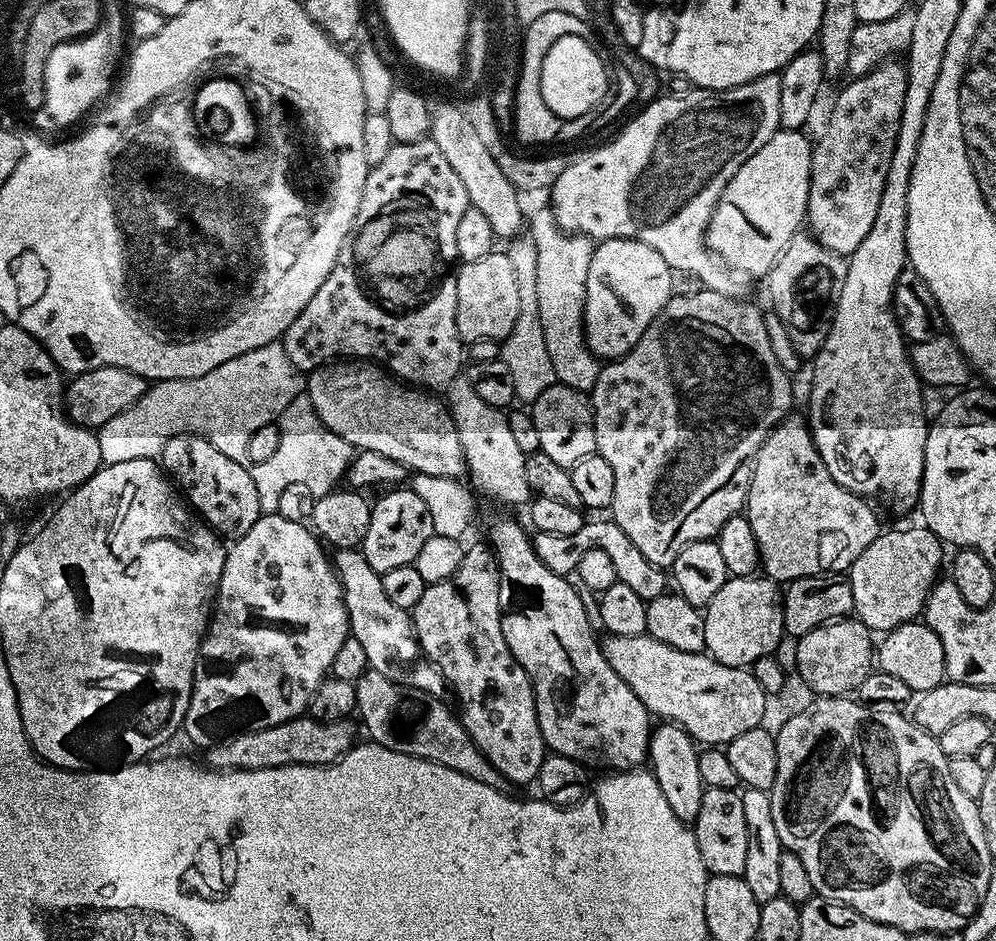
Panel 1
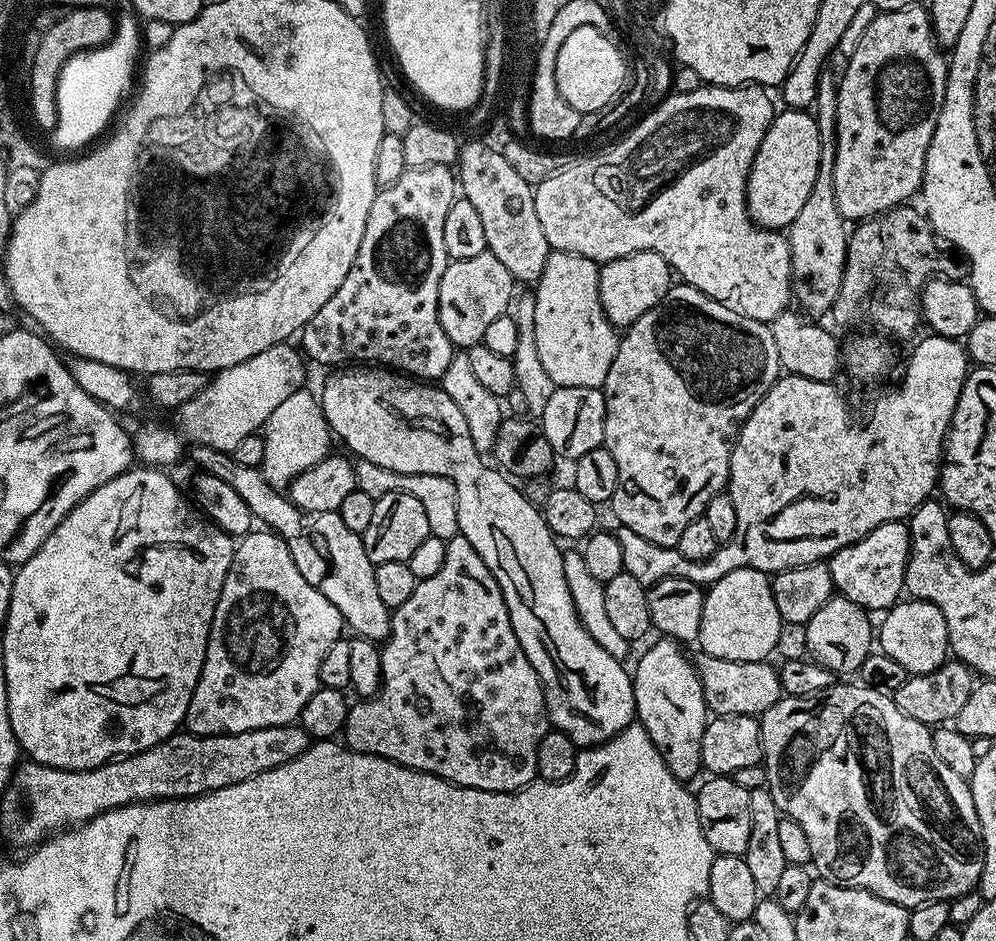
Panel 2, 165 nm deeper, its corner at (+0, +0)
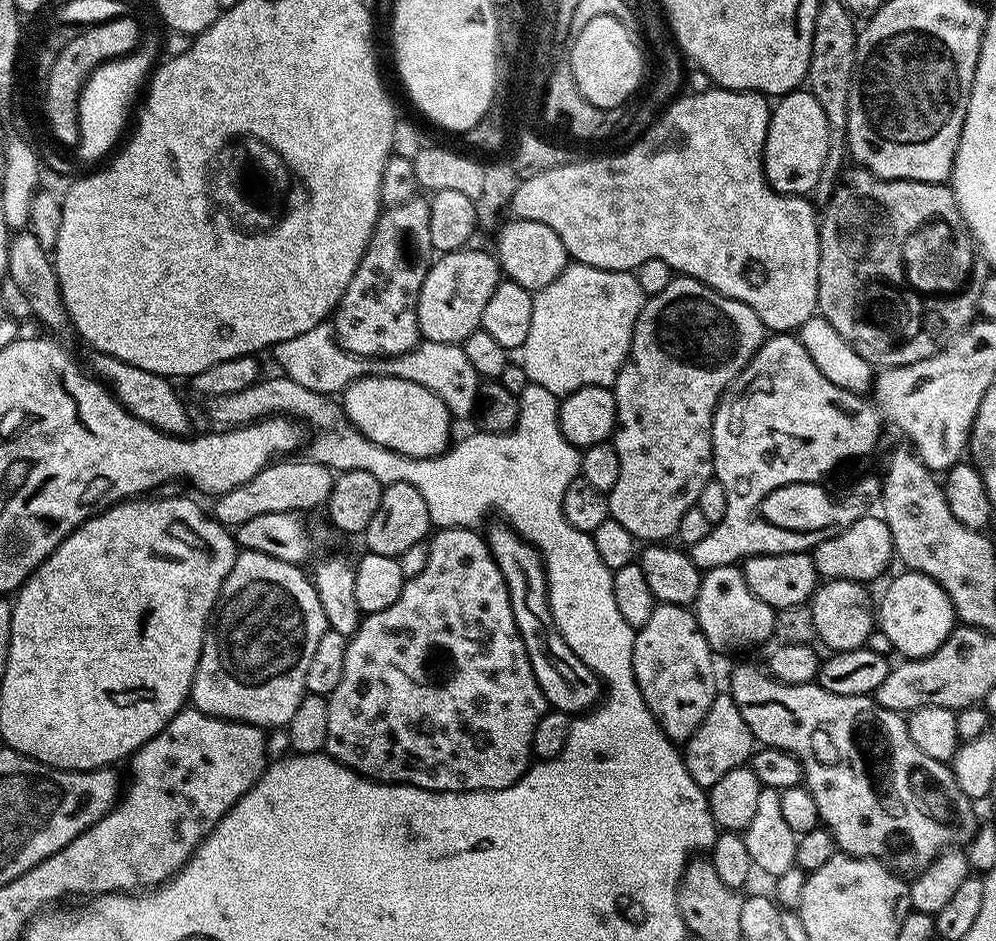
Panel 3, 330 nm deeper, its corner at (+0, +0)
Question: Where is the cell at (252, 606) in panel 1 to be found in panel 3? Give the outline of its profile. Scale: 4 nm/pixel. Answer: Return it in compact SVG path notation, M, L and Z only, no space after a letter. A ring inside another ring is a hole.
M237 551L234 566L216 599L206 647L192 679L191 703L207 716L223 720L240 720L265 730L283 729L294 718L298 702L305 696L306 670L322 634L329 631L328 619L316 593L315 583L303 567L284 562L265 552Z

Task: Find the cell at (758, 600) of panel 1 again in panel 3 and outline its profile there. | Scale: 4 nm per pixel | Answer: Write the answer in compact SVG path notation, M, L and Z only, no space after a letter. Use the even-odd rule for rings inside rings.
M727 564L707 569L703 573L694 611L707 644L716 654L728 652L732 646L754 646L768 638L770 640L776 629L775 609L749 590L739 565Z

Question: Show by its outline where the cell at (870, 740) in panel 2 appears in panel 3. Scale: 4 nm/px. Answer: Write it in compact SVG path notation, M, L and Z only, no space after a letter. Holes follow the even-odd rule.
M740 664L732 672L732 688L730 694L736 705L742 710L742 718L746 718L746 726L750 726L753 736L761 745L786 750L792 756L798 758L798 762L804 771L803 787L814 798L814 806L818 806L820 824L827 828L832 834L832 841L836 843L837 849L846 856L868 856L871 860L880 860L887 868L891 868L897 874L915 874L925 868L931 860L935 860L941 852L949 848L960 848L967 846L972 841L972 835L976 833L978 819L972 813L973 801L958 786L952 777L951 767L943 760L929 758L922 754L918 746L914 746L914 738L908 733L908 721L903 715L894 710L886 710L877 704L872 696L839 696L822 690L819 684L783 684L775 676L769 674L763 667L756 664Z

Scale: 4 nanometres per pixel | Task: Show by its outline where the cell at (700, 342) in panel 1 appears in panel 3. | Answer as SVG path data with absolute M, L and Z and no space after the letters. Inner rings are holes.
M679 274L673 275L670 286L666 286L666 290L662 290L658 294L647 297L645 299L642 310L638 314L636 319L636 325L632 331L632 345L628 348L628 357L624 360L624 365L620 367L620 372L616 376L616 383L611 385L612 396L616 399L616 426L614 429L614 443L618 450L618 462L620 463L620 469L618 470L618 482L614 482L614 490L607 493L608 497L608 515L611 519L622 522L622 526L626 526L626 530L630 530L630 534L636 537L640 542L668 542L675 537L678 530L678 522L682 522L682 518L686 515L686 510L696 507L698 498L702 494L702 486L706 486L706 482L710 482L714 478L714 469L712 467L712 414L716 411L717 404L720 403L720 398L723 396L724 391L731 385L736 383L736 377L744 371L744 367L752 361L752 357L756 355L756 351L762 347L766 339L766 329L764 323L758 318L758 314L754 314L754 310L750 310L750 306L746 306L742 302L737 300L731 300L726 298L721 292L716 292L708 284L703 284L701 280L695 280L689 276L681 276Z

